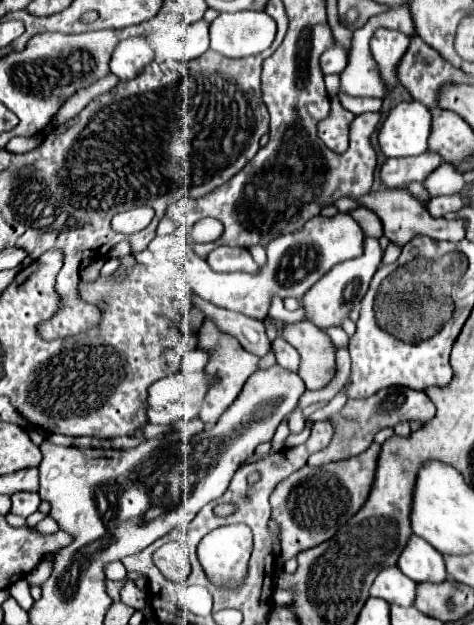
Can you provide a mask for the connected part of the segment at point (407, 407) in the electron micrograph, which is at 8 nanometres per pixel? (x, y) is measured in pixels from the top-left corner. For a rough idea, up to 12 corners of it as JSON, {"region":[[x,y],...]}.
{"region":[[386,387],[348,399],[328,421],[332,443],[310,467],[342,461],[400,421],[426,423],[434,405],[424,391]]}

